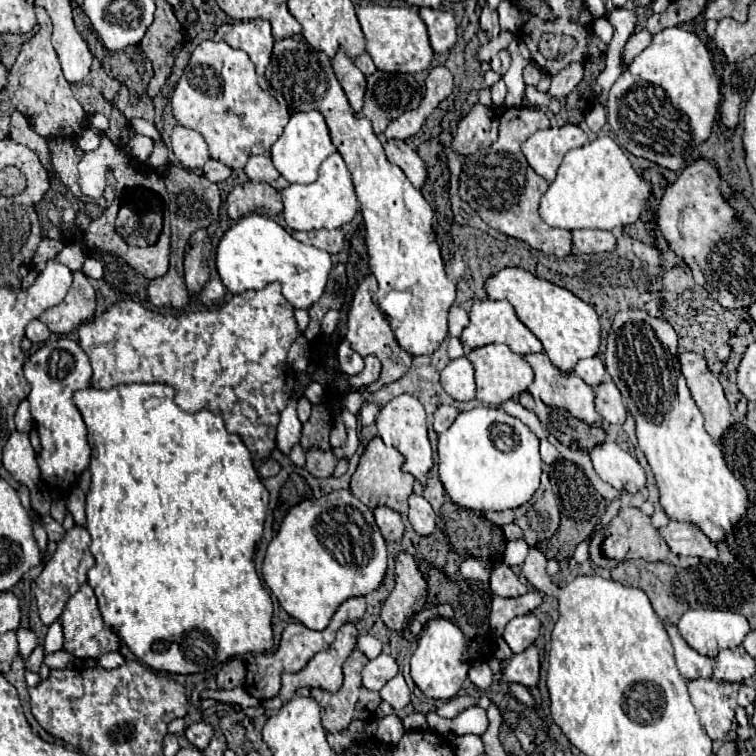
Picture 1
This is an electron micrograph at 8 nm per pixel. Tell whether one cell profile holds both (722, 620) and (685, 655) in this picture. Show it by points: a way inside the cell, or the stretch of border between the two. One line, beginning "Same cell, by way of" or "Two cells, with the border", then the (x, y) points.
Two cells, with the border (677, 625), (682, 637), (684, 637), (686, 643), (692, 649), (712, 659)

